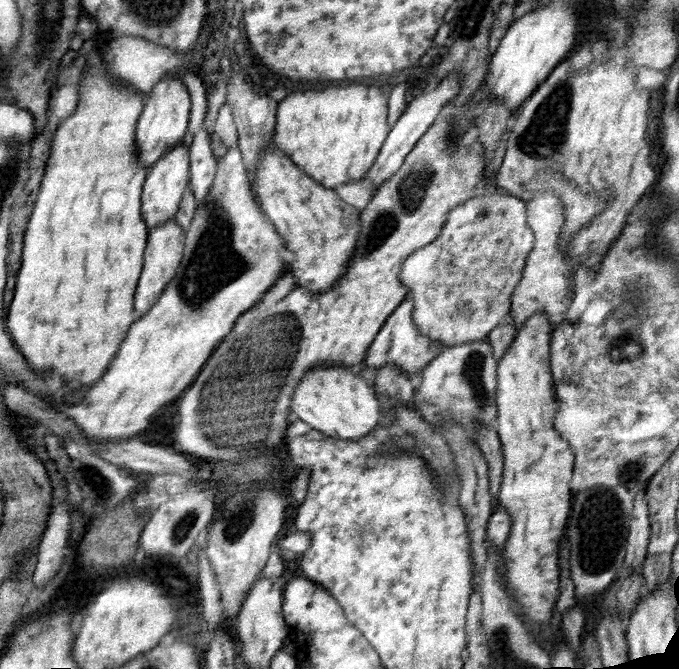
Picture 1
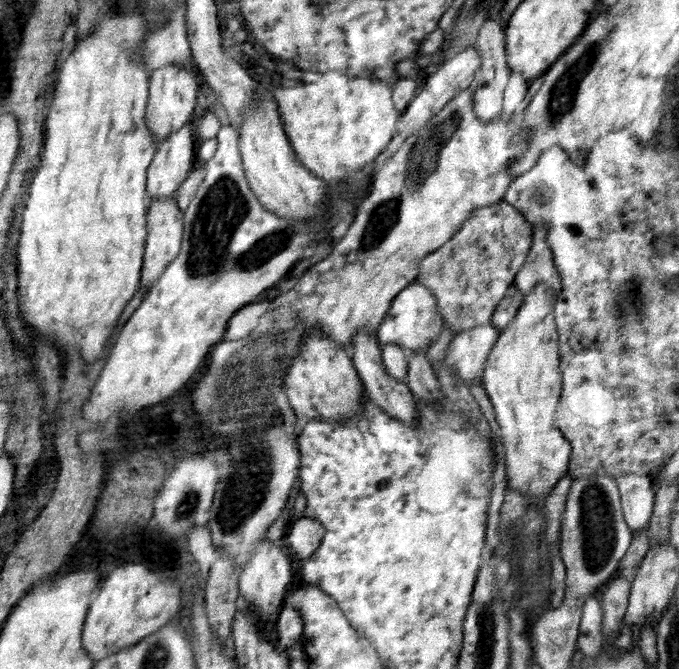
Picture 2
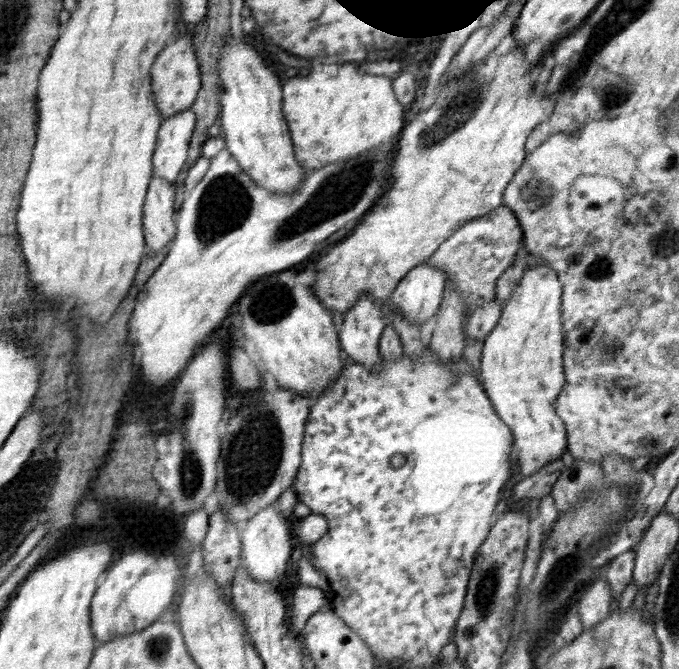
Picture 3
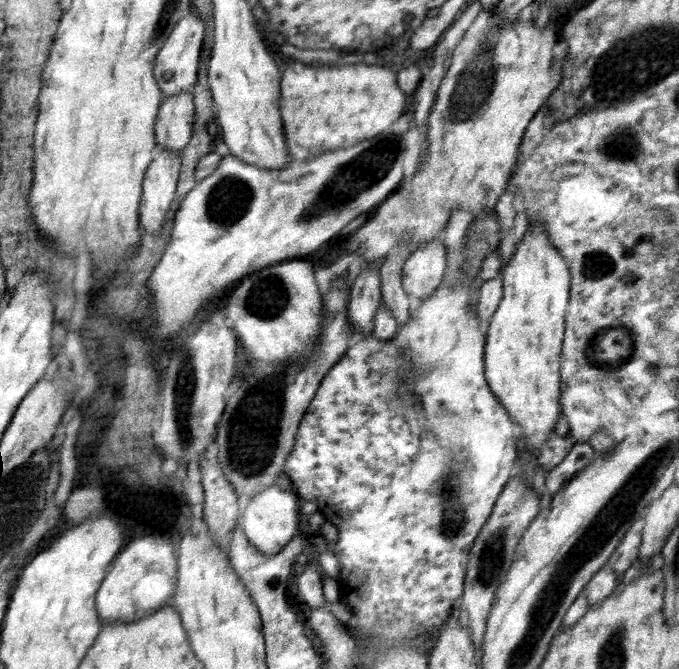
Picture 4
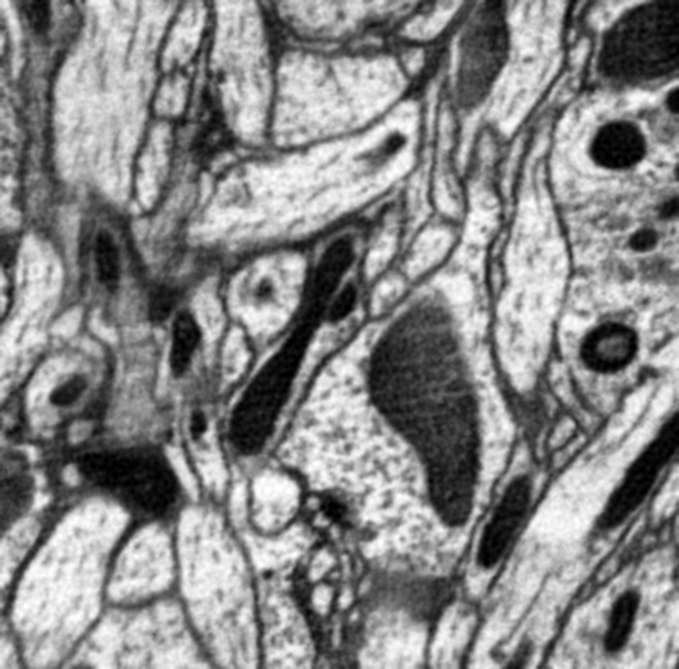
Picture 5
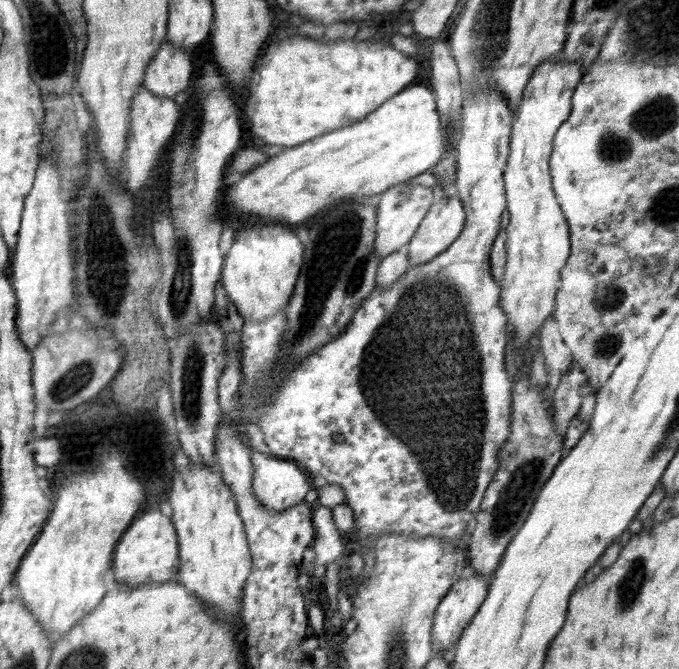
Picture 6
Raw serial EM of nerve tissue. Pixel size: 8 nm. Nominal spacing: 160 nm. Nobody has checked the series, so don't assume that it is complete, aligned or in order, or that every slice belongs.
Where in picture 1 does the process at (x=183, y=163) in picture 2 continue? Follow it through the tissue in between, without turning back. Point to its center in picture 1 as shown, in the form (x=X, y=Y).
(x=162, y=197)

